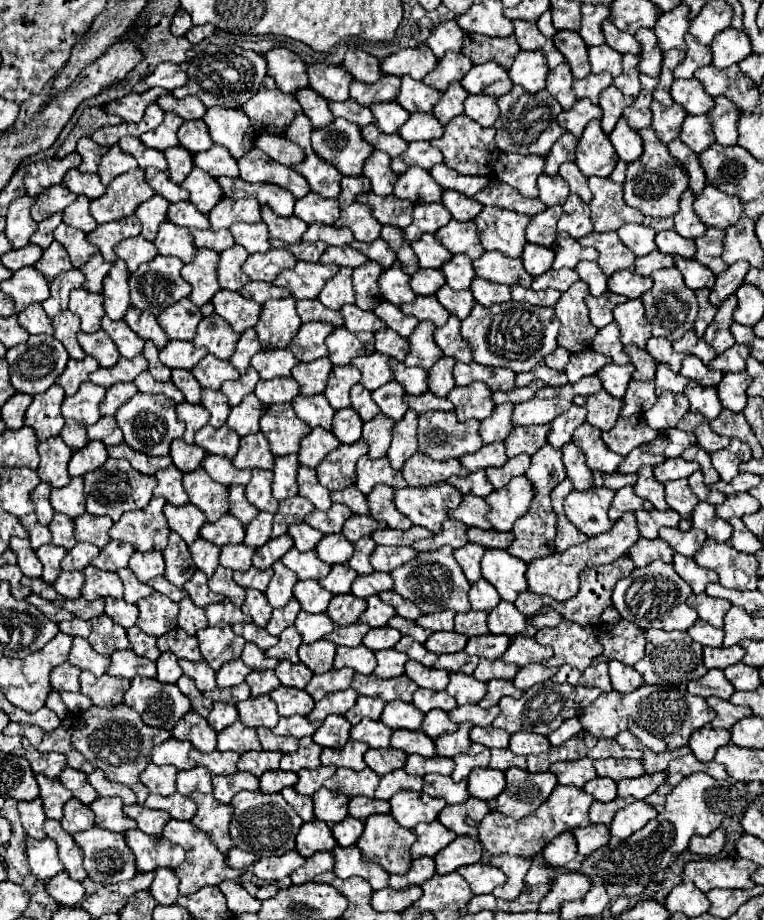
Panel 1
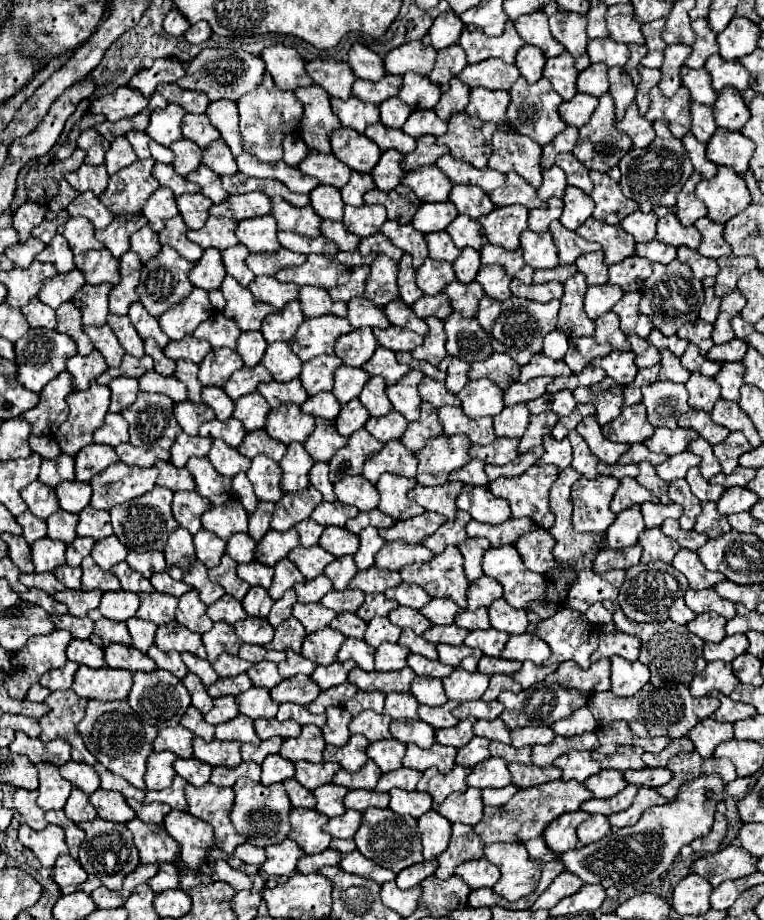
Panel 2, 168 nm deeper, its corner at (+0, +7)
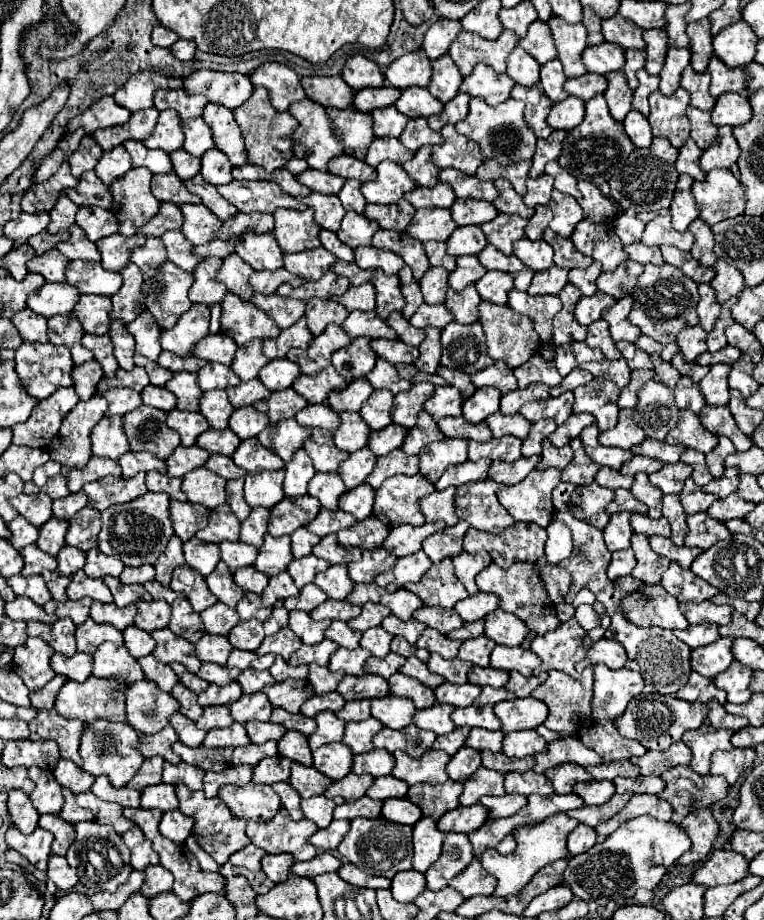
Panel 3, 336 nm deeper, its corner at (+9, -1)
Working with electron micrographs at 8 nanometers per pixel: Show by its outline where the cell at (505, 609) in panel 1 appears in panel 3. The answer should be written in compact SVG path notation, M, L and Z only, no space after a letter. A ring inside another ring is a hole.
M502 609L488 613L488 617L484 617L484 621L486 621L484 635L506 647L522 645L524 637L528 635L528 627L524 625L524 621Z

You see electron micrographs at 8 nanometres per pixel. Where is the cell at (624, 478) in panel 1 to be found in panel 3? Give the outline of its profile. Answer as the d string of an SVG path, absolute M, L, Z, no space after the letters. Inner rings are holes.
M602 467L598 473L596 473L596 479L594 479L598 485L602 487L608 487L608 489L618 489L618 487L624 487L624 489L630 489L632 487L632 477L630 475L622 475L620 471L614 471L614 469L606 469Z

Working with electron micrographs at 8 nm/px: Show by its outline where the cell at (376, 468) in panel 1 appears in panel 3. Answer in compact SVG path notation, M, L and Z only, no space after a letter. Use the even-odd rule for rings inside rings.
M396 449L392 453L384 455L384 457L378 457L376 467L368 475L366 483L376 491L386 477L392 477L392 475L398 475L398 473L416 475L418 473L418 457L416 455L414 457L406 455L402 449Z

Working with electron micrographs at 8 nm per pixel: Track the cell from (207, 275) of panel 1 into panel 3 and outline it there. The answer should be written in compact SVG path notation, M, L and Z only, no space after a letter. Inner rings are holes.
M206 257L198 263L194 269L194 285L190 287L190 301L192 303L204 303L208 307L216 305L224 297L224 285L216 279L216 271L220 269L222 259L220 257Z

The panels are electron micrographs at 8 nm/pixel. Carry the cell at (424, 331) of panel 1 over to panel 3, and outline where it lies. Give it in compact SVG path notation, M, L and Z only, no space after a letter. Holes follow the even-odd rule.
M426 327L426 339L420 343L420 357L416 359L414 367L426 373L434 373L440 361L440 329Z

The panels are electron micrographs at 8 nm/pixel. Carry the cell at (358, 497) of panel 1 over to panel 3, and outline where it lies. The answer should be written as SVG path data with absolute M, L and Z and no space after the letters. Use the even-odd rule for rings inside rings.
M366 483L358 485L356 489L346 491L338 501L338 507L346 513L352 513L356 519L370 517L372 505L374 505L374 491Z

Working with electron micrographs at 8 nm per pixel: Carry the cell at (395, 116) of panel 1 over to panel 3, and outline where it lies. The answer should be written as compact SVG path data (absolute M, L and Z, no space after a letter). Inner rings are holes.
M394 105L372 111L372 117L376 137L400 137L408 121L408 117L404 117L404 113L400 113Z

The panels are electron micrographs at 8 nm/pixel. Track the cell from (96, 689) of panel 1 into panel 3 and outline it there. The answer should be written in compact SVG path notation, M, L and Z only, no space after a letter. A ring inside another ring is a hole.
M90 675L84 683L66 681L54 707L62 717L76 717L84 723L94 719L126 721L124 691L124 683Z

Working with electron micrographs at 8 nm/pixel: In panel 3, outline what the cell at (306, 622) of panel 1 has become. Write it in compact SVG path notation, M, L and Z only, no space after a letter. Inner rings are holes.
M290 611L288 627L302 639L304 645L316 645L324 639L324 629L330 625L330 621L314 621L304 611Z

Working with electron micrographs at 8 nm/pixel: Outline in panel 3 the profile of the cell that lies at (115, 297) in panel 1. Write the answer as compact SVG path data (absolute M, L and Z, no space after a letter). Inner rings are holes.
M128 263L120 271L120 275L124 279L124 283L122 283L120 291L112 295L110 317L120 319L122 323L130 323L144 309L144 297L140 293L140 285L142 285L144 277L142 277L140 267L134 263Z

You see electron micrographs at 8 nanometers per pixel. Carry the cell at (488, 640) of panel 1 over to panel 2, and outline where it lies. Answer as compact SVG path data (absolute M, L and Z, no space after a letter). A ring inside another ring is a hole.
M487 629L487 631L471 631L467 637L465 637L465 645L467 647L477 647L481 649L485 655L491 655L491 657L499 657L503 645L507 643L509 635L507 633L501 633L497 629Z

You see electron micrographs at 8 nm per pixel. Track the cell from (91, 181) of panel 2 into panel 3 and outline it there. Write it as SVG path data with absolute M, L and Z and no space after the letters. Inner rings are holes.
M88 171L80 177L80 183L72 189L64 191L76 205L96 205L96 207L104 207L110 209L112 203L112 195L108 191L108 185L104 185L94 171Z

